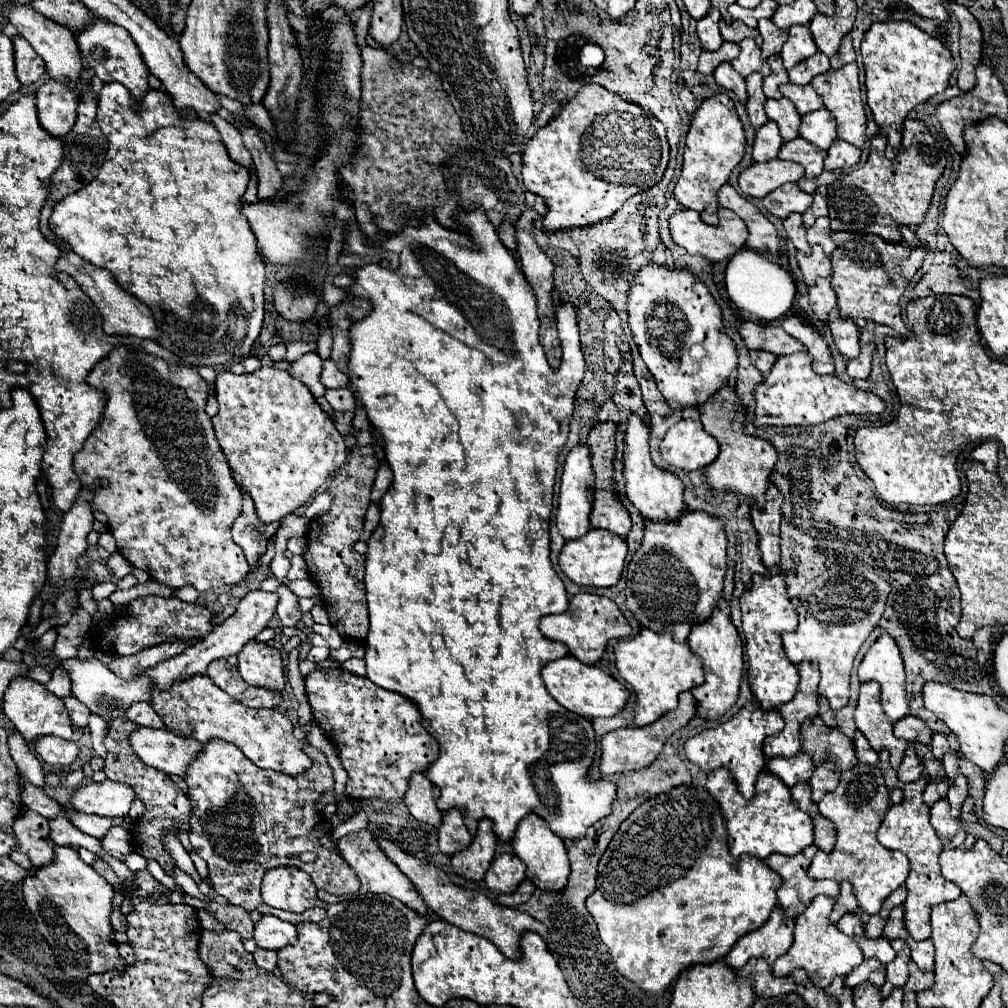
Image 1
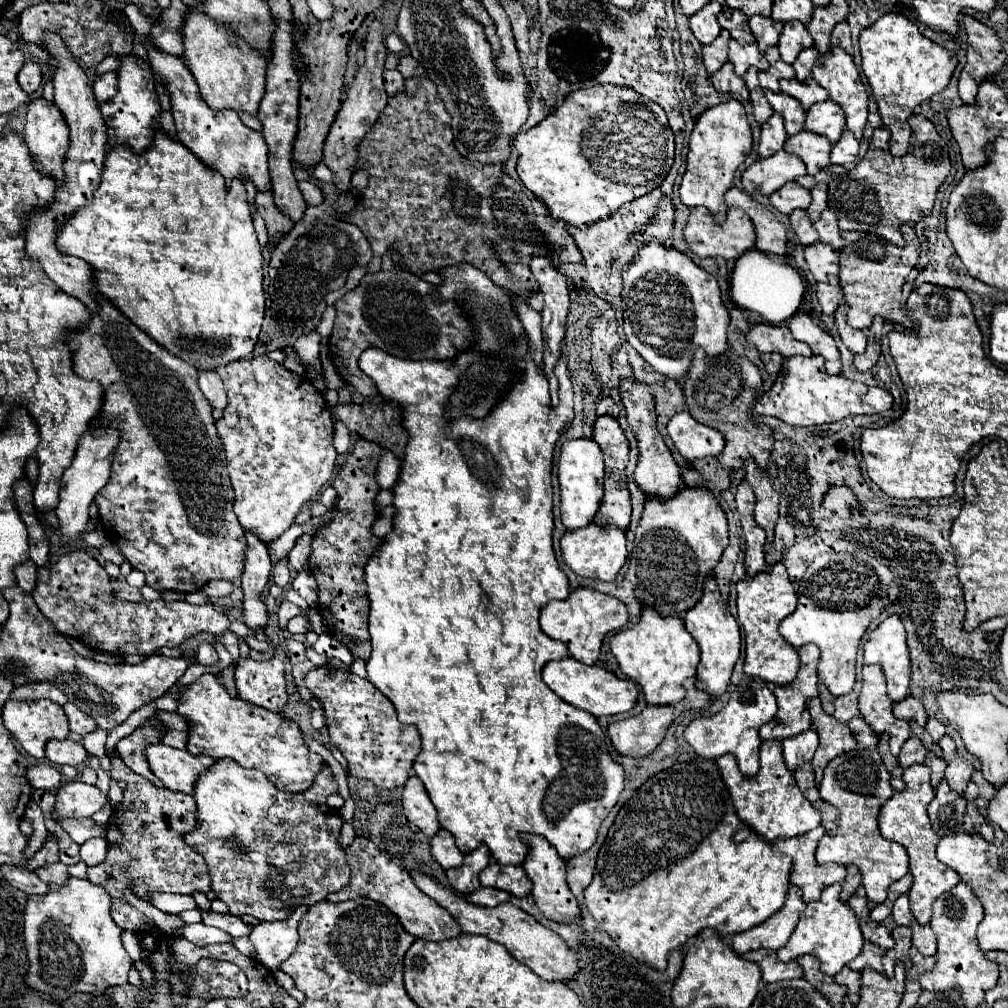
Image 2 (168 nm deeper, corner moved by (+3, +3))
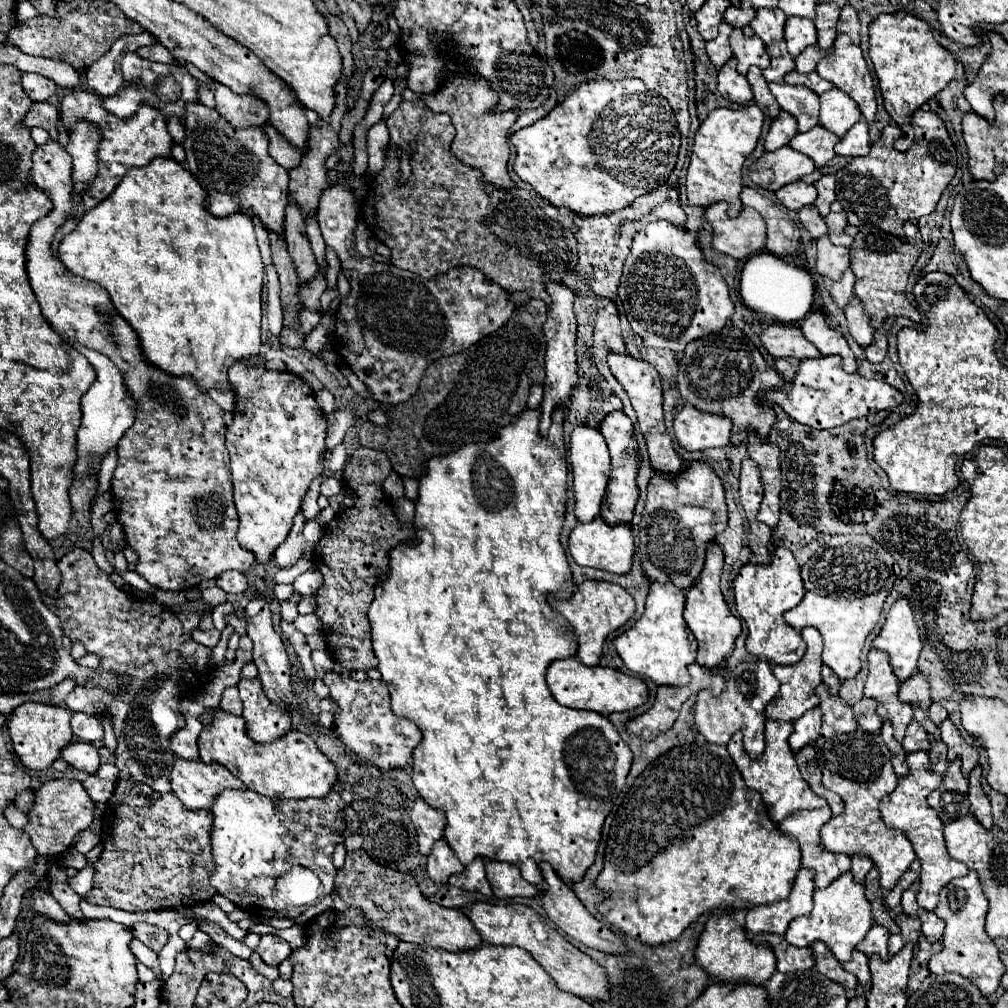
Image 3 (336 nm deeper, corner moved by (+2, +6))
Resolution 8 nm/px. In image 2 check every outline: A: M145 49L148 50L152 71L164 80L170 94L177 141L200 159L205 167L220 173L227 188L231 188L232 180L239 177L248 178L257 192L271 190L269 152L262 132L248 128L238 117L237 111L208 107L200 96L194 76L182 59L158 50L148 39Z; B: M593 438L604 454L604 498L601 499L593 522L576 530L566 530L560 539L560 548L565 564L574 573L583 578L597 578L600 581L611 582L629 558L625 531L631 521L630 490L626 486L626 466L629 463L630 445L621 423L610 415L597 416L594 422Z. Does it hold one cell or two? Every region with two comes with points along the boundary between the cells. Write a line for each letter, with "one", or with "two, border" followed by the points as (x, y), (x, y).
A: one
B: two, border (593, 522), (602, 525), (612, 524), (625, 530)

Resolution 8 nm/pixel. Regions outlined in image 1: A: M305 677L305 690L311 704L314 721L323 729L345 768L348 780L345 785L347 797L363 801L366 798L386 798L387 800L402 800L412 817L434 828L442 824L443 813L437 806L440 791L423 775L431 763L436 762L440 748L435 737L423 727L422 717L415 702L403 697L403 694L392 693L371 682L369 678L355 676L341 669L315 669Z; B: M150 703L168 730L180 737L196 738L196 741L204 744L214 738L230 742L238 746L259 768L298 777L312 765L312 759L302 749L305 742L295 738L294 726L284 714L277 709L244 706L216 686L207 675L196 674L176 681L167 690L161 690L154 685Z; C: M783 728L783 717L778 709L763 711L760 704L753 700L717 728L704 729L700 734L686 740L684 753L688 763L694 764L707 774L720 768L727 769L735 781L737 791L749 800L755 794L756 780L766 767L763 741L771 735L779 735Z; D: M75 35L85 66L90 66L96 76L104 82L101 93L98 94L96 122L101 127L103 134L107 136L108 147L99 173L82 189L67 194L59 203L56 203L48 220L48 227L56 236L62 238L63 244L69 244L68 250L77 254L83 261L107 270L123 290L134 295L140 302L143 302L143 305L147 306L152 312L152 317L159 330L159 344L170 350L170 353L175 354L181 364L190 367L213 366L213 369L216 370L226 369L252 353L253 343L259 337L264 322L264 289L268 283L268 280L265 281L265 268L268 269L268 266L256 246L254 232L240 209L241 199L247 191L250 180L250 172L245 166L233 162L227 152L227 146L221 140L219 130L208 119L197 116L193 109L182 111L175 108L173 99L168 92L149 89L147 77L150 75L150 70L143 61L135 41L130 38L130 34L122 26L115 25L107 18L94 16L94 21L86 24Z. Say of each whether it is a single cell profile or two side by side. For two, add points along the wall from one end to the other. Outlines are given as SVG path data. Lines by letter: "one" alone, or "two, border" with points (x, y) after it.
A: two, border (421, 772), (415, 771), (409, 777), (408, 786), (402, 795), (402, 799)
B: one
C: one
D: two, border (104, 83), (112, 80), (118, 81), (137, 97), (148, 90)

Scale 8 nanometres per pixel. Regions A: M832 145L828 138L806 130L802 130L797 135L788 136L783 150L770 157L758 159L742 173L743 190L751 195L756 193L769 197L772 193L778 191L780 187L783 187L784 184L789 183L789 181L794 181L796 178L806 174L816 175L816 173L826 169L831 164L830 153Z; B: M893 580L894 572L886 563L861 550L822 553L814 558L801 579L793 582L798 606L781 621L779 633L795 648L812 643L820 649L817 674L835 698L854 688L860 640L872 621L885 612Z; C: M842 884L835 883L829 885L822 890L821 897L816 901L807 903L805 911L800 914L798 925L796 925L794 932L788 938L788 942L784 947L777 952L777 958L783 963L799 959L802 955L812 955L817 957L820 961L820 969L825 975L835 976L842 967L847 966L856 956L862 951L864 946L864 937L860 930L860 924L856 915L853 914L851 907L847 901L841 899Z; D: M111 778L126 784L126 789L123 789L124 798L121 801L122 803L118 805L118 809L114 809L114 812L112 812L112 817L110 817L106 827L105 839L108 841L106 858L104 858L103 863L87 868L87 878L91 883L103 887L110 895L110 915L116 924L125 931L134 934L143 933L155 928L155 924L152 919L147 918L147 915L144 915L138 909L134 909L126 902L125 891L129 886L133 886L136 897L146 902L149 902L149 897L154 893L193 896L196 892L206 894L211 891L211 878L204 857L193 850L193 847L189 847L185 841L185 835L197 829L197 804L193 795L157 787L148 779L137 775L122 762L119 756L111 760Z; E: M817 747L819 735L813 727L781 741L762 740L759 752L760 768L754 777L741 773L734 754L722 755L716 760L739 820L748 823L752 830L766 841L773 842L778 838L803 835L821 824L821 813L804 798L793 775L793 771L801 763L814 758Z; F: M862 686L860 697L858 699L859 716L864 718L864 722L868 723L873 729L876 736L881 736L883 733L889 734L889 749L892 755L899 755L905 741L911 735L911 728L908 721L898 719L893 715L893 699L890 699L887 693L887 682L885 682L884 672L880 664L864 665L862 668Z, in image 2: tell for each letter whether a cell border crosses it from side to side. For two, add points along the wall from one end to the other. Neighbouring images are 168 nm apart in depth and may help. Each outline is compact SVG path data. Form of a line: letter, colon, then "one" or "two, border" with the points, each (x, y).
A: two, border (783, 150), (795, 154), (803, 162), (807, 173)
B: one
C: one
D: one
E: two, border (780, 741), (784, 765), (792, 772)
F: one

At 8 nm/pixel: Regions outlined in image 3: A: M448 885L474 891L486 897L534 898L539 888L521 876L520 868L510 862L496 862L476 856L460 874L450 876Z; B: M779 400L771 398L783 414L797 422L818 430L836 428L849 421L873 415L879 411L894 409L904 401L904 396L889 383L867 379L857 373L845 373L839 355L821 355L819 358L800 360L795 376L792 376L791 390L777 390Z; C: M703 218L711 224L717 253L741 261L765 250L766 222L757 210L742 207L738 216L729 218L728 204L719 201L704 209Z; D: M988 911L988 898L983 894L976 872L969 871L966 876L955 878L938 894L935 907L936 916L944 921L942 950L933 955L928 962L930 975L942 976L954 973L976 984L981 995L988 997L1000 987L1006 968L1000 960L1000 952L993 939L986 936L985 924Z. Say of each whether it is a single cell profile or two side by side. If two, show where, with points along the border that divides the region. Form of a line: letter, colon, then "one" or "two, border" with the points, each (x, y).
A: two, border (485, 860), (483, 863), (484, 872), (492, 894)
B: one
C: one
D: one

